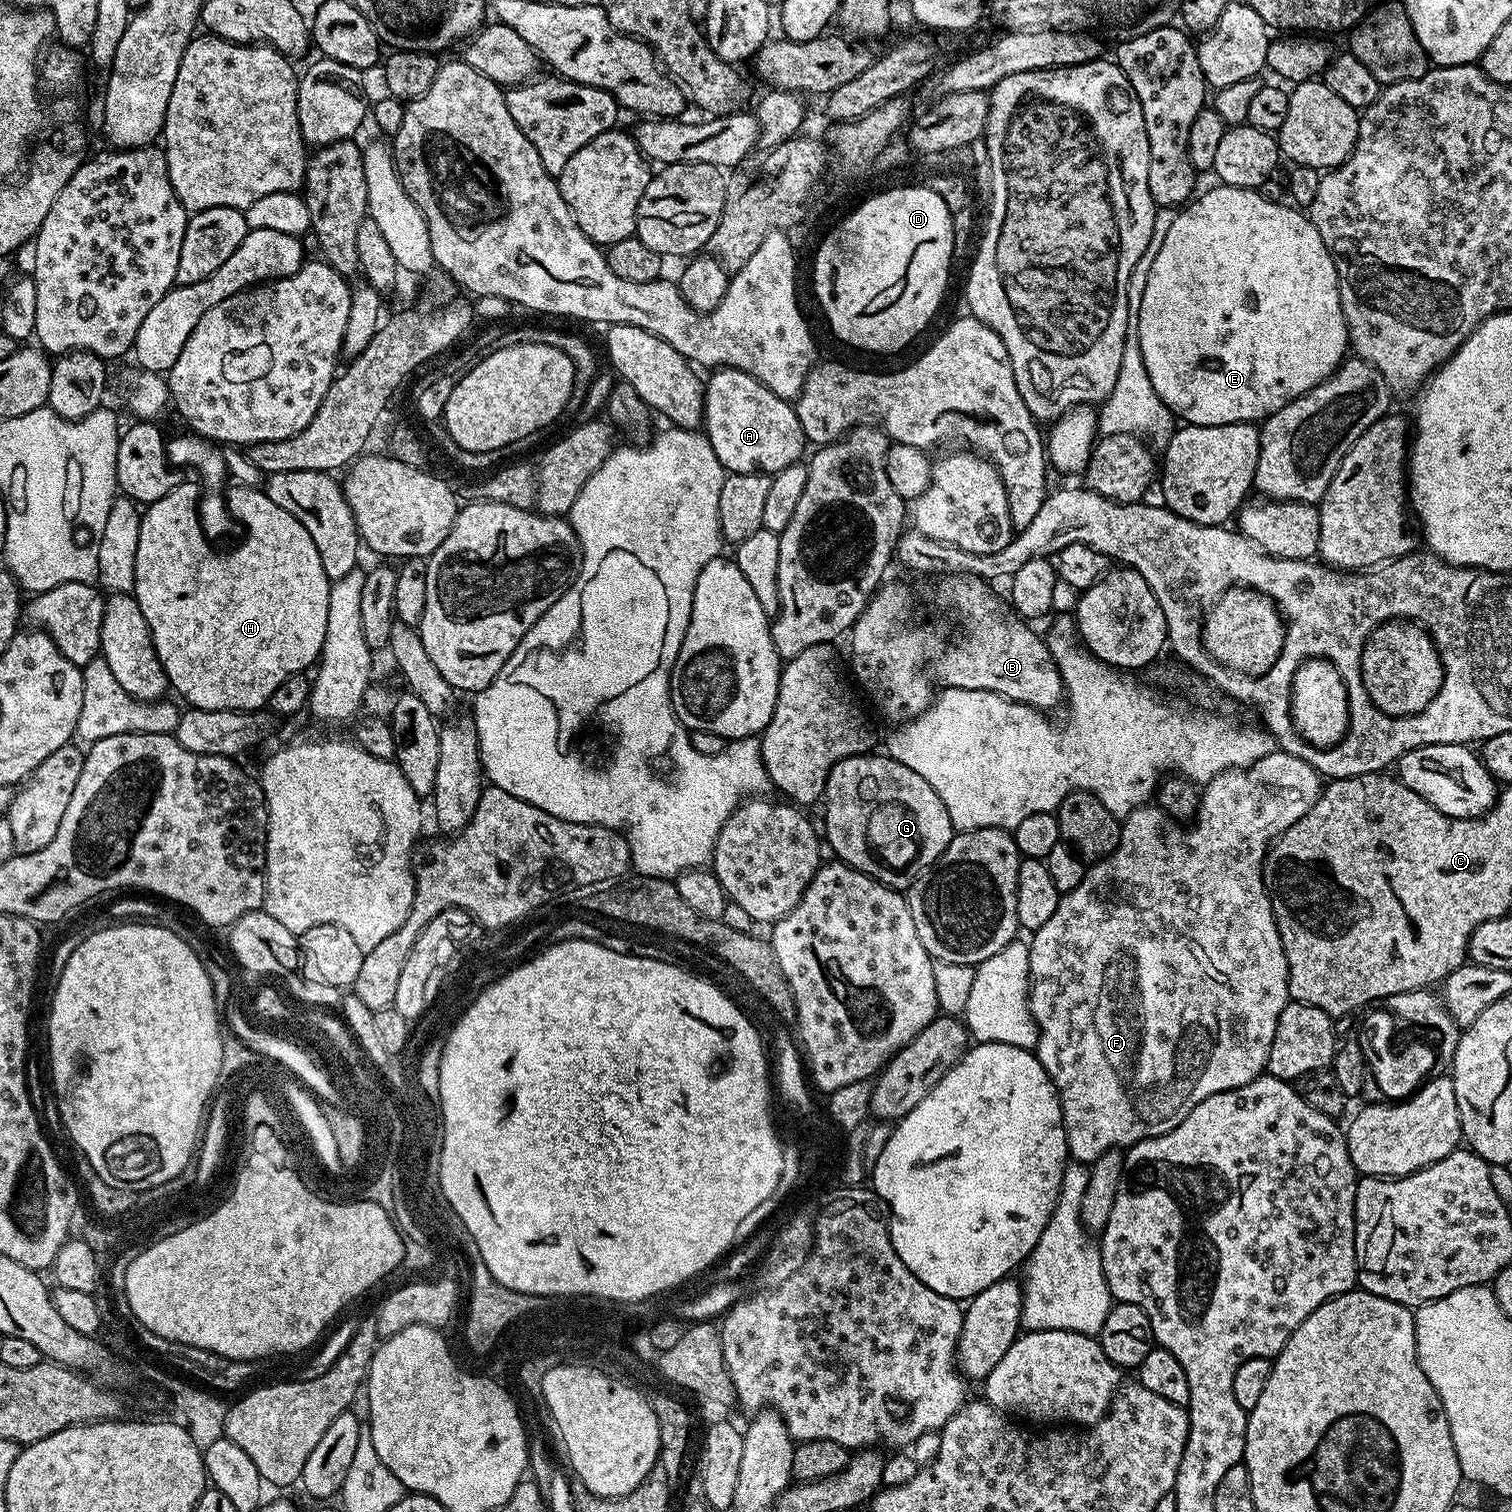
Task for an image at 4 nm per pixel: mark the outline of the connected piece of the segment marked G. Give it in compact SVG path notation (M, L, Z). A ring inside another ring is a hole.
M876 755L842 758L842 762L830 769L828 779L822 784L822 832L826 837L827 847L829 844L840 855L837 857L843 863L874 877L890 888L904 890L943 854L952 841L954 829L946 806L942 806L942 798L934 794L934 786L930 786L930 782L926 782L922 774L914 774L910 766L902 766L902 762L890 755Z

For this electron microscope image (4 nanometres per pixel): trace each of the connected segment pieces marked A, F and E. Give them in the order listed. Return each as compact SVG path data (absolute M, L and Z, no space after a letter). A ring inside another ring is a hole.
M721 367L711 373L712 377L707 377L704 390L704 422L703 431L706 433L710 446L714 446L714 454L718 454L718 462L729 473L741 472L750 474L751 472L763 472L765 474L775 474L786 470L791 464L801 463L800 456L806 449L804 431L796 417L796 409L791 403L778 394L771 392L758 378L746 374L737 368Z
M1274 750L1269 756L1262 758L1258 762L1254 762L1248 768L1231 768L1215 776L1209 784L1203 785L1199 808L1194 819L1196 828L1188 828L1192 826L1185 826L1181 821L1173 820L1163 809L1157 806L1135 808L1131 814L1123 817L1120 826L1120 841L1116 849L1106 858L1095 861L1085 871L1082 882L1078 882L1078 886L1074 886L1074 890L1070 890L1061 895L1060 901L1058 902L1058 910L1054 910L1054 914L1046 922L1046 926L1042 926L1036 932L1031 933L1030 943L1028 944L1028 1005L1032 1011L1034 1022L1040 1027L1040 1037L1038 1038L1034 1051L1037 1058L1042 1062L1046 1074L1051 1078L1052 1085L1055 1086L1056 1093L1060 1099L1062 1123L1064 1124L1064 1133L1066 1134L1066 1142L1068 1143L1068 1155L1073 1161L1091 1162L1097 1160L1102 1154L1106 1154L1106 1150L1110 1150L1111 1148L1124 1150L1140 1140L1149 1140L1151 1136L1166 1134L1170 1130L1174 1130L1174 1126L1178 1126L1178 1122L1182 1122L1182 1118L1186 1118L1186 1114L1190 1114L1190 1110L1194 1110L1194 1106L1198 1106L1198 1102L1210 1098L1210 1094L1218 1094L1226 1090L1234 1090L1238 1086L1246 1086L1246 1082L1255 1080L1257 1076L1261 1075L1267 1069L1270 1042L1274 1040L1274 1030L1278 1026L1278 1018L1282 1014L1284 1007L1290 1003L1290 997L1288 994L1286 954L1282 950L1282 938L1278 934L1278 926L1272 913L1272 899L1269 898L1264 886L1264 857L1272 841L1277 840L1287 828L1294 826L1294 822L1298 822L1298 818L1302 818L1302 814L1306 814L1306 810L1310 810L1310 806L1319 798L1321 791L1322 777L1320 773L1314 770L1314 766L1302 762L1302 758L1298 758L1294 754Z
M1215 187L1202 193L1200 197L1197 195L1191 203L1177 211L1174 226L1166 230L1166 238L1162 238L1162 242L1155 249L1156 257L1153 258L1152 265L1147 265L1149 278L1146 280L1146 290L1142 296L1138 318L1137 330L1140 335L1142 358L1145 360L1146 370L1149 371L1150 381L1165 406L1185 425L1222 426L1263 422L1282 406L1306 394L1315 384L1321 384L1327 376L1332 375L1345 359L1344 348L1346 352L1349 347L1338 274L1334 270L1334 262L1326 242L1322 242L1322 234L1318 234L1311 219L1295 206L1289 206L1287 203L1275 204L1262 199L1259 191L1251 188Z

